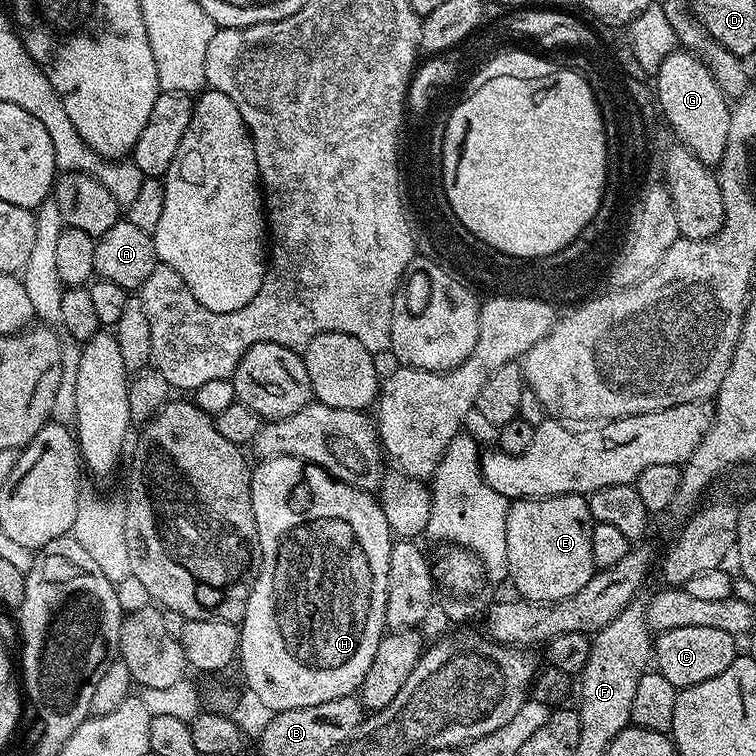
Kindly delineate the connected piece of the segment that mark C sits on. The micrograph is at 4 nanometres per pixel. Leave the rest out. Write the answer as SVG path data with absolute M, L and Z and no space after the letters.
M681 626L679 630L666 630L654 640L654 664L662 678L670 681L677 690L698 686L698 682L722 674L738 655L736 637L714 626Z

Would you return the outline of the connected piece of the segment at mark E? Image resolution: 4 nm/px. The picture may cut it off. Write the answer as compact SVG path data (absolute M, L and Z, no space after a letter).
M583 495L538 496L511 501L506 518L508 576L523 599L553 604L570 598L598 571L590 550L593 518Z

